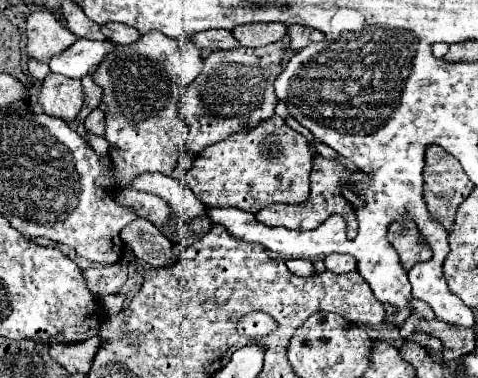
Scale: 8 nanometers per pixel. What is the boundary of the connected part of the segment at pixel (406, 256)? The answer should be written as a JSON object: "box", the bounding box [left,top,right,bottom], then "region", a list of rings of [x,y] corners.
{"box":[387,217,431,271],"region":[[[399,217],[389,225],[387,231],[389,243],[395,247],[395,251],[401,257],[401,265],[409,271],[415,263],[427,261],[431,257],[429,245],[423,245],[419,241],[419,227],[415,227],[415,221],[411,217]]]}

